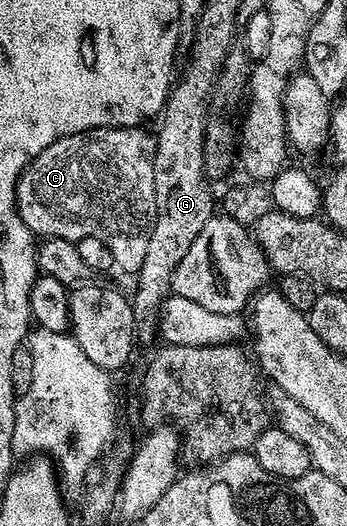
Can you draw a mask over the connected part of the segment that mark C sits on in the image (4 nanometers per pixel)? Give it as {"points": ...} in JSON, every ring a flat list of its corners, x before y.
{"points":[[137,126,135,128,95,128,89,132,79,132,78,134,70,134,69,136,63,136,61,140,55,140,50,146,46,146,46,150,42,150,42,154,38,154,38,158,34,158,30,161,27,168,24,169,24,173,20,175,20,180,16,183,16,211,20,213,22,222,26,222,26,226,40,238,47,238,50,236,57,236,58,238,66,238,67,240,78,241,82,238,102,238,102,242,106,242,106,246,110,246,110,254,114,254,114,262,116,268,119,271,129,272,129,274,135,274,139,272,142,262,146,259,146,248,150,246,150,234,152,233,152,224,156,220,156,187,154,186,154,162,152,161,152,155,156,152,156,138,150,131,147,132,147,127]]}

